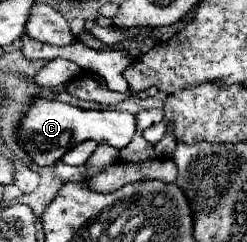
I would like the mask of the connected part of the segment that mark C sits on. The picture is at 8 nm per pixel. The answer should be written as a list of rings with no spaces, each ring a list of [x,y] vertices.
[[[33,98],[23,112],[17,138],[21,148],[33,158],[37,166],[51,166],[63,158],[71,148],[85,140],[95,140],[99,144],[107,144],[113,148],[125,148],[135,134],[135,116],[129,112],[113,112],[113,110],[81,110],[77,106],[49,100],[49,98]]]

